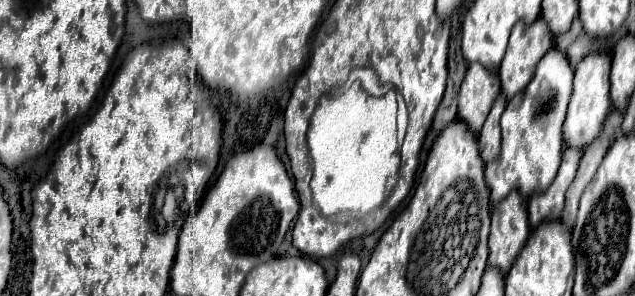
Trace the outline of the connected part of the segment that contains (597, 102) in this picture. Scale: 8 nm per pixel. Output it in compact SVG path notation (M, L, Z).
M590 51L574 69L574 93L568 105L568 115L564 121L564 143L570 147L588 147L600 133L602 121L606 119L606 115L612 109L610 103L610 83L608 83L608 75L610 75L610 55L606 53L596 53Z

